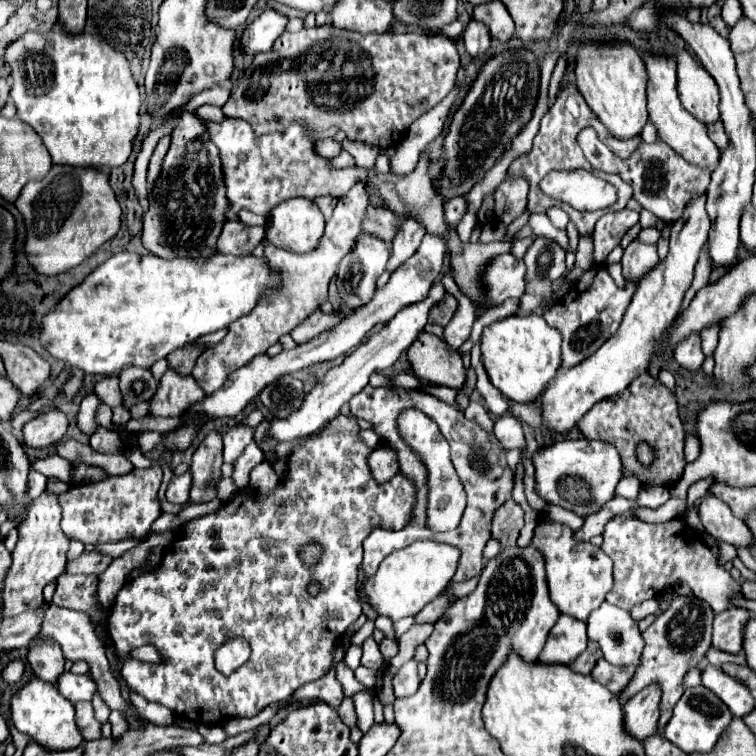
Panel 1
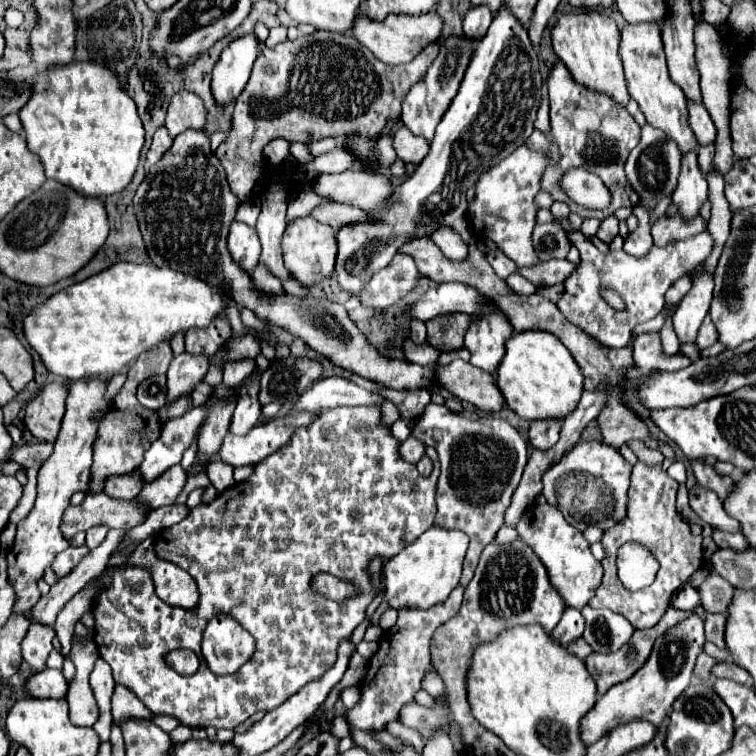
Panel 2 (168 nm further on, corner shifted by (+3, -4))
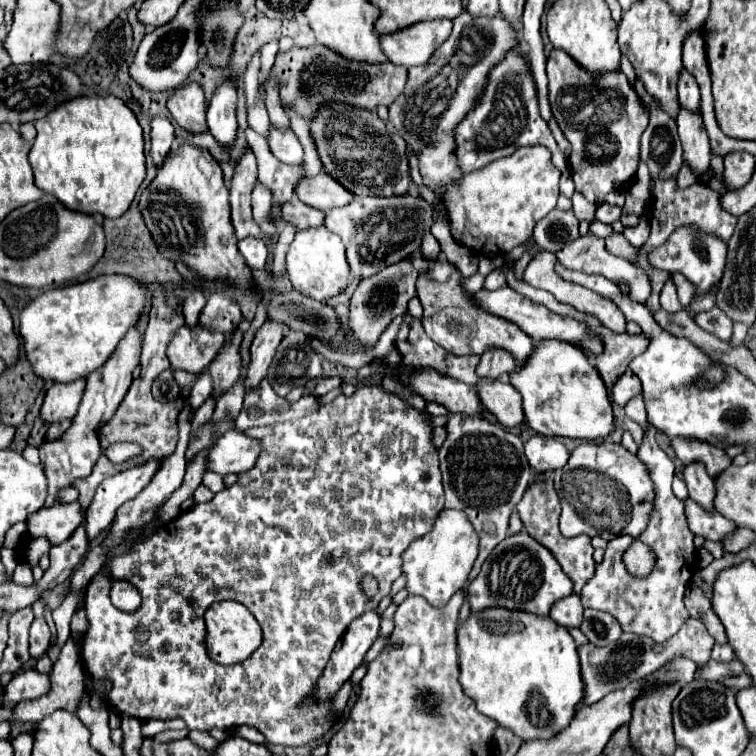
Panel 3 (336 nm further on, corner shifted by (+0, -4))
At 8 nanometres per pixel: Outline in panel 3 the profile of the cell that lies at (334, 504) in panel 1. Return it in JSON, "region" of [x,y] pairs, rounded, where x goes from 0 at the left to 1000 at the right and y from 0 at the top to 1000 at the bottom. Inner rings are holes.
{"region":[[[484,500],[484,503],[479,503],[479,505],[474,505],[471,508],[471,519],[466,521],[466,524],[455,524],[455,521],[450,521],[450,524],[444,524],[437,534],[431,534],[431,537],[426,537],[426,540],[421,540],[415,548],[410,548],[410,550],[402,550],[402,553],[397,553],[397,556],[384,556],[384,558],[373,558],[373,561],[360,561],[360,563],[344,563],[344,566],[331,566],[331,569],[325,569],[323,571],[325,577],[333,577],[341,587],[344,587],[344,603],[341,603],[341,608],[339,608],[339,614],[336,614],[336,619],[331,619],[328,624],[320,624],[320,627],[315,627],[315,635],[312,635],[312,640],[310,643],[304,643],[304,646],[296,646],[294,651],[288,651],[278,664],[270,664],[270,667],[257,667],[251,675],[246,675],[246,677],[241,677],[235,685],[230,685],[228,690],[220,690],[220,693],[214,693],[214,696],[209,696],[196,712],[190,712],[190,714],[185,714],[183,720],[177,720],[172,728],[167,728],[164,733],[156,733],[156,735],[148,735],[143,743],[140,743],[140,754],[143,757],[138,757],[138,754],[132,754],[122,767],[119,767],[119,772],[116,772],[116,778],[114,778],[114,788],[111,788],[111,807],[114,807],[114,817],[116,817],[116,833],[114,833],[114,839],[111,839],[111,844],[108,844],[108,862],[106,862],[106,868],[108,868],[108,878],[111,878],[111,886],[114,886],[114,892],[122,897],[122,899],[127,899],[127,902],[132,902],[132,899],[146,899],[148,902],[148,910],[143,913],[143,934],[148,937],[148,939],[153,939],[156,944],[169,944],[169,947],[177,947],[177,950],[183,950],[183,952],[228,952],[228,950],[241,950],[246,958],[249,958],[249,963],[251,966],[267,966],[267,968],[278,968],[280,963],[291,963],[291,966],[310,966],[310,963],[315,963],[315,960],[320,960],[320,958],[325,958],[325,960],[336,960],[336,963],[341,963],[347,971],[349,971],[352,976],[352,981],[354,984],[370,984],[370,987],[402,987],[402,984],[407,984],[407,981],[415,981],[415,979],[421,979],[421,976],[426,976],[429,971],[434,971],[447,955],[450,955],[451,946],[444,944],[439,940],[439,925],[431,929],[422,930],[417,933],[414,937],[401,937],[399,929],[410,921],[410,915],[415,913],[415,907],[418,907],[418,899],[426,894],[426,889],[429,889],[429,884],[431,884],[431,878],[434,878],[434,873],[437,873],[437,865],[439,865],[439,857],[444,854],[444,849],[455,841],[455,836],[458,836],[458,831],[460,831],[460,825],[471,817],[471,815],[476,815],[476,812],[481,812],[481,810],[487,810],[487,807],[492,807],[492,804],[497,804],[500,799],[503,799],[503,794],[508,791],[508,788],[513,788],[513,783],[516,783],[516,775],[519,775],[519,770],[532,759],[529,757],[529,738],[532,738],[532,730],[542,722],[542,717],[548,717],[548,714],[553,714],[556,709],[561,709],[561,706],[566,706],[569,701],[571,701],[571,696],[574,696],[574,688],[579,685],[579,680],[582,680],[582,675],[587,672],[587,648],[585,648],[585,630],[582,630],[582,616],[579,616],[579,595],[574,593],[574,587],[571,587],[571,556],[569,556],[569,550],[563,548],[563,545],[556,545],[556,542],[550,542],[550,540],[545,540],[534,526],[529,526],[524,519],[513,519],[513,516],[508,516],[505,513],[505,508],[500,508],[500,505],[495,505],[495,503],[489,503],[489,500]],[[484,759],[489,759],[489,762],[495,762],[497,765],[497,770],[500,770],[500,786],[495,788],[495,791],[487,791],[484,786],[481,786],[481,780],[479,780],[479,775],[476,775],[476,770],[479,770],[479,765],[484,762]],[[148,767],[169,767],[169,770],[175,770],[180,778],[183,778],[183,783],[185,783],[185,788],[188,788],[188,799],[185,799],[185,804],[183,807],[177,807],[177,810],[161,810],[161,807],[156,807],[156,804],[151,804],[148,802],[148,796],[146,796],[146,772],[148,772]],[[291,794],[312,794],[312,796],[317,796],[317,799],[323,799],[331,810],[333,810],[333,815],[341,820],[341,825],[344,825],[344,831],[347,831],[347,852],[339,857],[339,862],[333,862],[333,868],[328,870],[328,873],[323,873],[323,876],[317,876],[317,878],[310,878],[310,881],[294,881],[294,878],[286,878],[286,876],[280,876],[278,873],[278,868],[275,868],[275,862],[272,862],[272,852],[270,852],[270,841],[272,841],[272,831],[270,831],[270,810],[275,807],[275,802],[280,799],[280,796],[291,796]]]}

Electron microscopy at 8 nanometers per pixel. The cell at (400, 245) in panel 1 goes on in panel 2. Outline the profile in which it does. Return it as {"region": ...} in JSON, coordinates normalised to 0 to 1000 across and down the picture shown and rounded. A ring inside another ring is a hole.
{"region":[[[525,336],[512,354],[499,360],[488,376],[475,389],[475,397],[480,405],[509,410],[517,402],[536,394],[538,386],[549,378],[552,352],[546,339],[541,336]]]}

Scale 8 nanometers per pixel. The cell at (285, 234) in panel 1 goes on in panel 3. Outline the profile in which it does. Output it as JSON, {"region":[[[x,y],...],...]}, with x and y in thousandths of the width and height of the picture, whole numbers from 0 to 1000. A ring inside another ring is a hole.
{"region":[[[429,299],[407,302],[392,310],[378,339],[378,357],[392,386],[423,399],[450,389],[463,373],[463,352],[458,347],[455,323],[450,312],[434,307]]]}

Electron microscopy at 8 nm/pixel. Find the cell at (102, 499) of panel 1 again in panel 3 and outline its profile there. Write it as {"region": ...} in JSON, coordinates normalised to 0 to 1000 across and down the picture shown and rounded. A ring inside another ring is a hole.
{"region":[[[103,664],[58,669],[37,683],[34,696],[42,712],[61,712],[66,720],[85,717],[108,690],[111,680],[106,677]]]}

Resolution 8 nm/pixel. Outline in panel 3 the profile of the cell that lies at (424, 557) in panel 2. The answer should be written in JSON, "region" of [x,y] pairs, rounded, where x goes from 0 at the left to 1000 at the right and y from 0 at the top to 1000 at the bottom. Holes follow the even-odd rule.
{"region":[[[585,675],[574,698],[545,717],[534,730],[534,759],[540,762],[537,778],[542,786],[561,788],[571,802],[587,802],[601,783],[606,783],[624,754],[632,735],[632,706],[611,675]]]}

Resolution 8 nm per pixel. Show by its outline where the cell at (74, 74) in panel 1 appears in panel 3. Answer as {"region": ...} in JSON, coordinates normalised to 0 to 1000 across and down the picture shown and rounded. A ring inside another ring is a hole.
{"region":[[[153,127],[90,132],[79,143],[69,146],[58,159],[48,159],[50,180],[40,198],[40,217],[45,222],[45,241],[56,254],[74,259],[90,278],[108,283],[135,283],[138,288],[159,288],[175,270],[180,251],[193,235],[190,217],[190,185],[188,169],[175,146]]]}

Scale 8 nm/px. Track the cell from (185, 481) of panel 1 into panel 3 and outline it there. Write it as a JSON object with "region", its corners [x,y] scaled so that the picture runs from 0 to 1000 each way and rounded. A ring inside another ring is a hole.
{"region":[[[243,532],[243,542],[238,545],[238,582],[235,582],[233,598],[230,598],[228,603],[222,603],[222,606],[214,608],[217,614],[212,614],[212,619],[206,622],[206,627],[201,630],[201,635],[196,638],[196,643],[190,643],[190,648],[188,648],[177,661],[172,661],[169,667],[161,667],[161,669],[156,672],[156,677],[153,677],[153,688],[151,688],[151,693],[148,693],[148,704],[143,706],[143,712],[138,714],[138,720],[159,717],[159,714],[167,709],[167,704],[169,704],[172,698],[180,698],[180,696],[188,696],[188,693],[198,690],[198,688],[204,685],[206,675],[209,675],[209,672],[212,672],[212,669],[228,656],[228,651],[230,651],[233,646],[238,646],[241,632],[243,632],[243,627],[246,627],[243,598],[246,598],[249,579],[251,579],[251,558],[249,558],[249,550],[251,550],[251,537],[249,537],[249,532]]]}

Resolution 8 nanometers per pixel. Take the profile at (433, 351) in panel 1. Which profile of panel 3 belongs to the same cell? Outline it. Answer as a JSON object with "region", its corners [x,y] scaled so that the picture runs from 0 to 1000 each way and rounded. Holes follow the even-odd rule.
{"region":[[[632,503],[630,516],[640,540],[656,550],[664,563],[680,566],[696,556],[690,542],[690,524],[675,508],[675,503]]]}

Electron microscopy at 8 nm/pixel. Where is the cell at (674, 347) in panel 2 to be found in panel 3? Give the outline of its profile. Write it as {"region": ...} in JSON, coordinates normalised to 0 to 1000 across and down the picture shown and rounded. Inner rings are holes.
{"region":[[[889,365],[884,368],[884,376],[878,376],[878,381],[873,384],[873,405],[884,413],[897,413],[902,410],[905,405],[897,399],[897,392],[894,392],[894,378],[889,373]]]}

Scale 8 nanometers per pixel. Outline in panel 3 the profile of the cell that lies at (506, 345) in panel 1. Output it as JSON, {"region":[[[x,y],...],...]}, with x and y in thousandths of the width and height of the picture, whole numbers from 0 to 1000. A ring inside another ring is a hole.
{"region":[[[720,450],[720,455],[706,452],[706,468],[688,489],[677,492],[675,508],[693,526],[696,558],[717,577],[796,582],[812,569],[812,548],[810,548],[810,534],[804,526],[802,508],[796,505],[791,489],[778,479],[770,460],[762,460],[759,455],[746,455],[746,450]]]}

